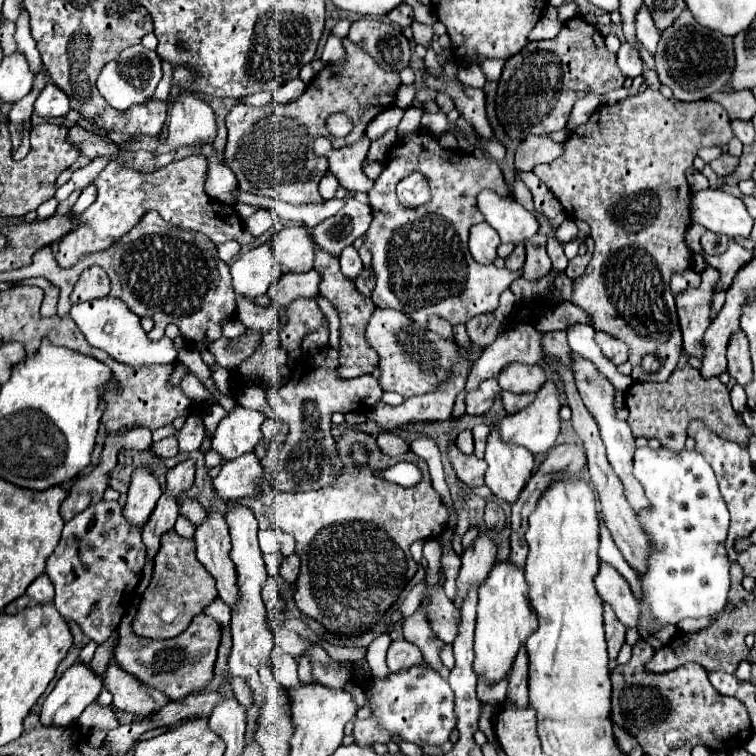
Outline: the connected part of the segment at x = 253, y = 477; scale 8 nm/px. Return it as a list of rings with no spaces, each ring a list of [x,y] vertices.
[[[246,452],[222,464],[220,474],[214,478],[214,488],[220,498],[258,498],[260,482],[264,478],[262,464],[254,452]]]

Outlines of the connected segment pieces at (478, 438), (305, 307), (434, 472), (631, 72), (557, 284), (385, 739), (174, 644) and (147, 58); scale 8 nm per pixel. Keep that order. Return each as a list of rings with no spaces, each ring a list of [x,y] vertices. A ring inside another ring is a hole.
[[[478,424],[472,428],[474,432],[474,444],[476,444],[476,450],[474,454],[478,458],[484,458],[484,448],[486,448],[486,438],[488,438],[488,426],[486,424]]]
[[[298,298],[294,302],[290,302],[286,306],[286,316],[284,316],[284,324],[280,328],[280,340],[282,340],[282,348],[286,352],[298,350],[302,344],[302,338],[316,330],[322,322],[324,314],[318,306],[318,302],[314,298]]]
[[[418,436],[418,438],[410,440],[408,446],[410,446],[410,450],[412,450],[416,456],[428,460],[428,468],[430,468],[430,476],[432,476],[434,490],[438,492],[438,496],[442,498],[442,504],[444,504],[448,510],[454,508],[454,502],[452,502],[452,498],[450,498],[448,484],[446,484],[446,480],[444,480],[444,470],[442,470],[442,462],[440,462],[440,448],[438,448],[438,444],[436,444],[432,438],[428,438],[428,436]]]
[[[622,44],[620,50],[618,50],[618,66],[620,70],[628,76],[628,78],[636,78],[640,72],[642,72],[642,60],[640,60],[640,54],[638,50],[632,46],[632,44]]]
[[[558,274],[554,281],[554,287],[562,292],[566,301],[571,301],[573,293],[573,280],[570,280],[566,274]]]
[[[366,718],[366,720],[356,720],[354,722],[354,744],[362,746],[362,748],[370,748],[374,744],[388,744],[390,736],[386,736],[386,732],[378,732],[378,726],[374,724],[374,720]]]
[[[126,612],[122,622],[118,624],[118,634],[120,634],[120,642],[114,650],[116,664],[122,670],[136,676],[142,684],[164,692],[170,700],[182,700],[192,692],[204,690],[214,678],[214,664],[222,638],[222,628],[208,614],[198,614],[188,626],[188,630],[178,634],[176,638],[150,640],[134,634],[130,624],[130,612]]]
[[[142,44],[130,46],[126,50],[122,50],[116,60],[106,64],[106,68],[102,68],[102,74],[98,76],[98,90],[110,106],[118,108],[120,112],[126,112],[130,106],[142,104],[154,94],[158,82],[162,80],[162,64],[160,62],[162,60],[158,58],[158,54],[152,50],[146,50]]]

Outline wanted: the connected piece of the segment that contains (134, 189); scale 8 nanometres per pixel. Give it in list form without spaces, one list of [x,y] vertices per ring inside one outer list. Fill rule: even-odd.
[[[188,156],[184,160],[156,168],[154,172],[138,172],[134,168],[124,168],[116,162],[110,162],[94,182],[98,188],[94,204],[76,218],[76,228],[62,236],[56,254],[58,262],[70,266],[84,254],[106,250],[120,236],[130,232],[130,228],[148,210],[156,210],[166,222],[174,226],[206,234],[214,244],[222,244],[226,240],[238,240],[240,244],[254,242],[254,236],[244,230],[240,216],[232,206],[206,196],[204,174],[206,160],[202,156]]]

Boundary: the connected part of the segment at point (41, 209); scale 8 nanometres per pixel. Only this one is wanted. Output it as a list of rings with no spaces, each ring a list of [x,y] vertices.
[[[50,198],[48,202],[40,204],[40,206],[38,206],[38,210],[36,210],[36,214],[38,214],[38,220],[46,220],[46,218],[54,216],[54,212],[56,212],[56,206],[58,206],[56,198]]]

